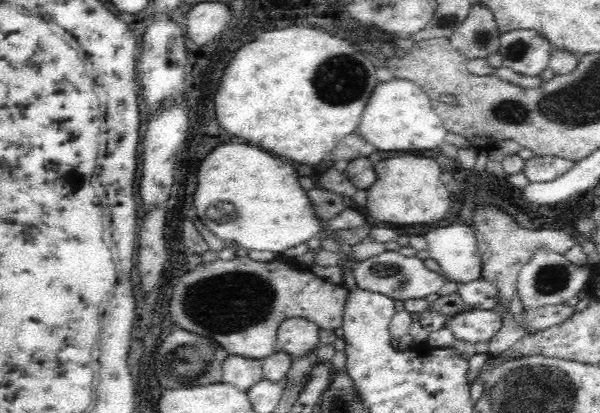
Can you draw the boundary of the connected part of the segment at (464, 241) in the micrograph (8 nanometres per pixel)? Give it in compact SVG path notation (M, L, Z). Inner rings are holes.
M456 223L432 228L424 238L430 256L438 261L442 272L452 281L466 284L482 278L483 262L472 225Z

